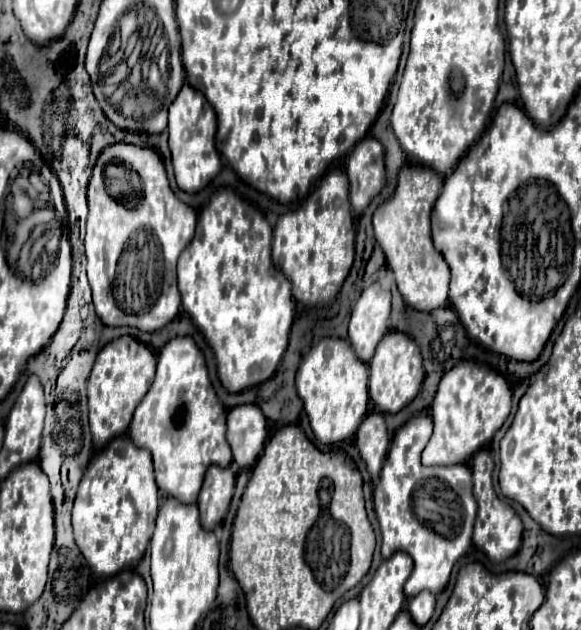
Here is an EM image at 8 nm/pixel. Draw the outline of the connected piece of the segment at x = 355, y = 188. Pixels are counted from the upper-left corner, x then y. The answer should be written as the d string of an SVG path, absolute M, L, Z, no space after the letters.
M361 140L347 158L347 178L349 178L349 200L355 216L361 216L369 202L387 184L385 152L379 140Z

